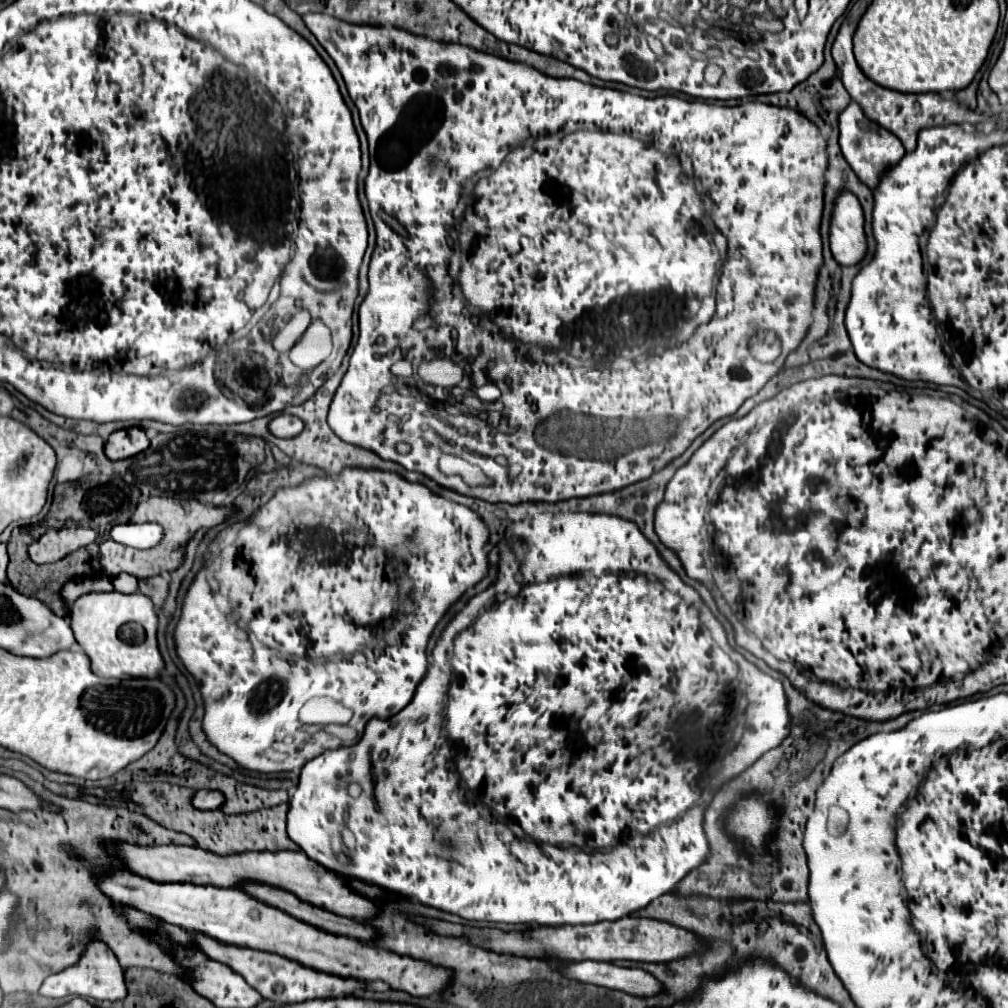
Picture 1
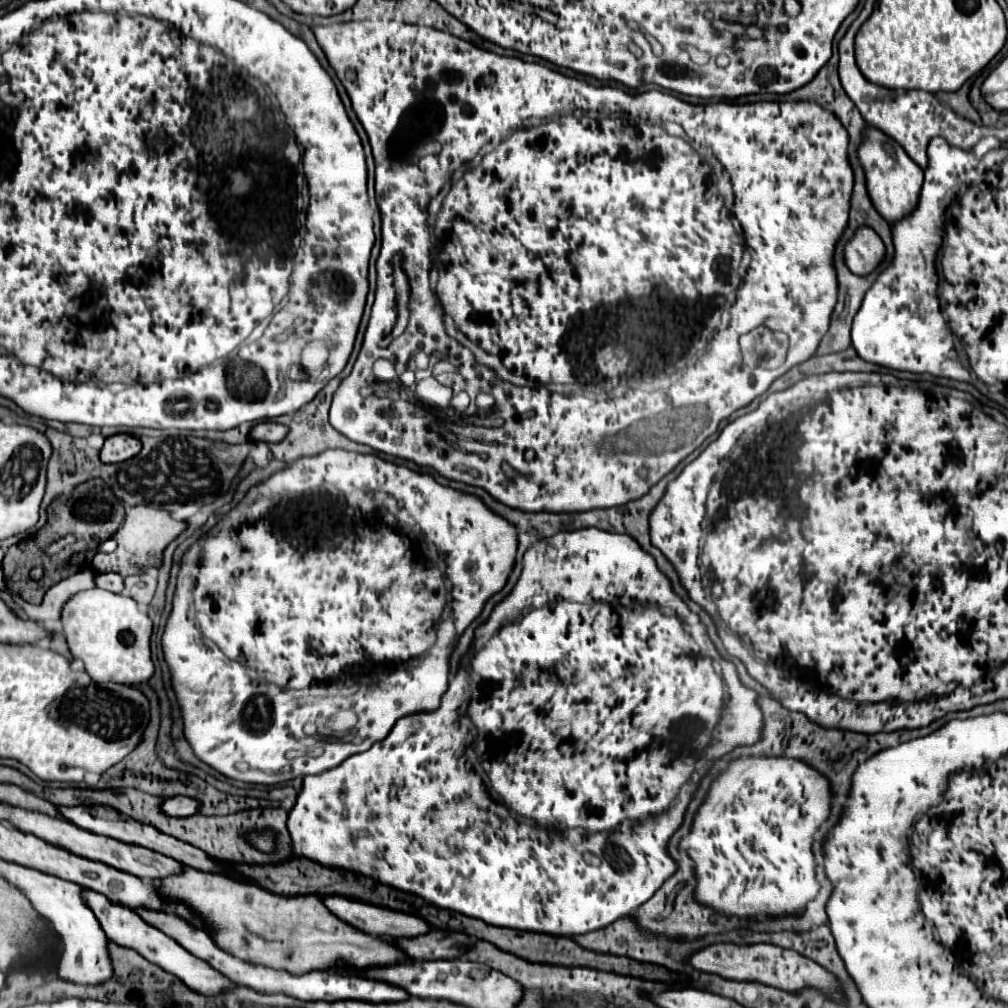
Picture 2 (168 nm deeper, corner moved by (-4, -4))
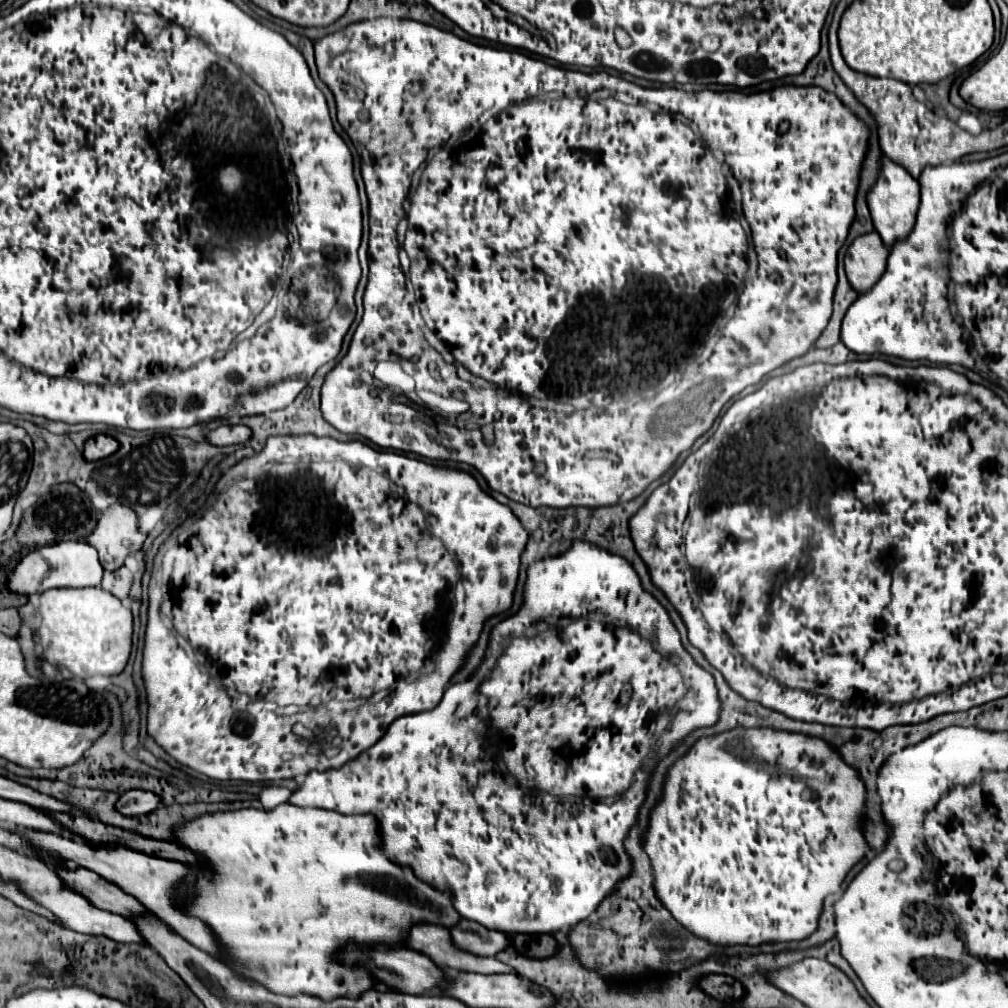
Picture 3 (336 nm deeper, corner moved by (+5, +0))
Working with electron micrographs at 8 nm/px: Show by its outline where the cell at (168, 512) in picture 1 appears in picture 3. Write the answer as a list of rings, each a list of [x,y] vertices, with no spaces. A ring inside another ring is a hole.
[[[113,504],[101,514],[97,528],[89,534],[89,544],[97,548],[101,566],[113,572],[123,566],[123,560],[131,552],[143,548],[145,538],[147,532],[139,530],[135,510],[123,504]]]

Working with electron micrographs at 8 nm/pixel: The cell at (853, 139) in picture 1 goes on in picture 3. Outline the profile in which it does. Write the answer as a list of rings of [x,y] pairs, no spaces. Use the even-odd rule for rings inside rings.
[[[881,156],[881,170],[873,188],[867,194],[867,204],[869,204],[875,230],[879,232],[883,242],[891,246],[897,242],[897,238],[907,236],[913,228],[913,220],[919,208],[919,184],[901,164]]]

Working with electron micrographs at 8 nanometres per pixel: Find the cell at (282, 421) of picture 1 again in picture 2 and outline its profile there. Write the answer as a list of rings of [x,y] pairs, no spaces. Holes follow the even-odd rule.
[[[260,422],[254,428],[250,428],[250,440],[258,442],[278,442],[282,440],[282,436],[286,436],[286,426],[276,424],[276,422]]]

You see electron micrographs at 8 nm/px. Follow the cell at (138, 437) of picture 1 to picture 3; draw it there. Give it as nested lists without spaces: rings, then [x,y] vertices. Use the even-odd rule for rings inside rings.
[[[97,434],[85,442],[83,456],[85,456],[85,460],[101,460],[101,458],[117,452],[117,448],[119,448],[119,442],[113,436]]]

